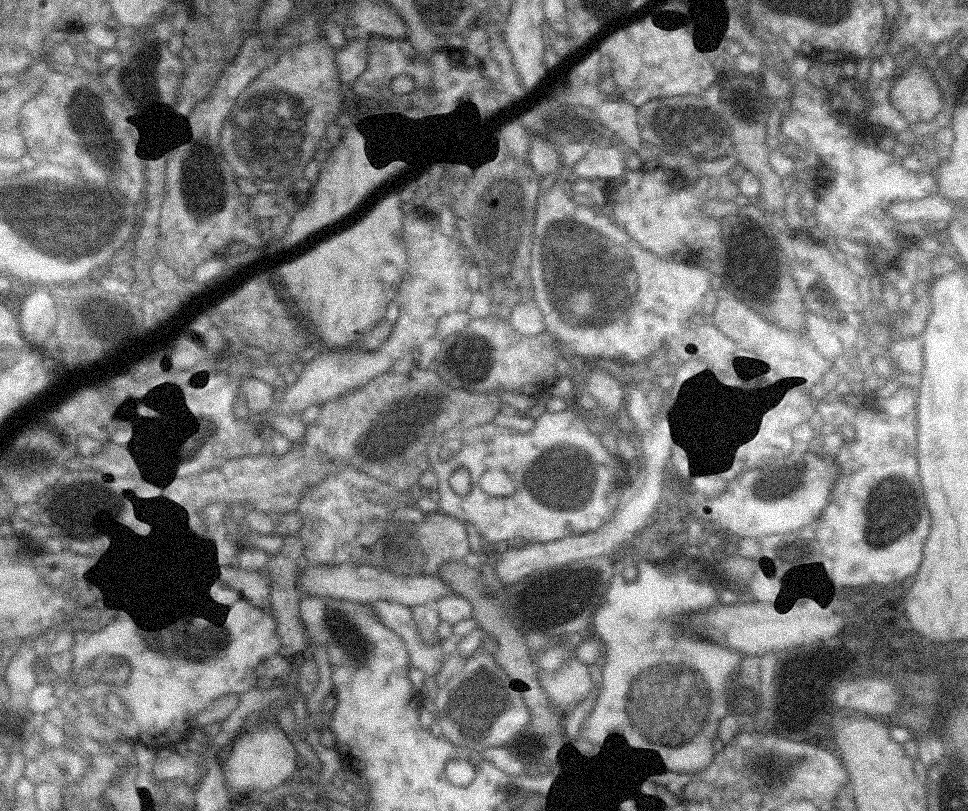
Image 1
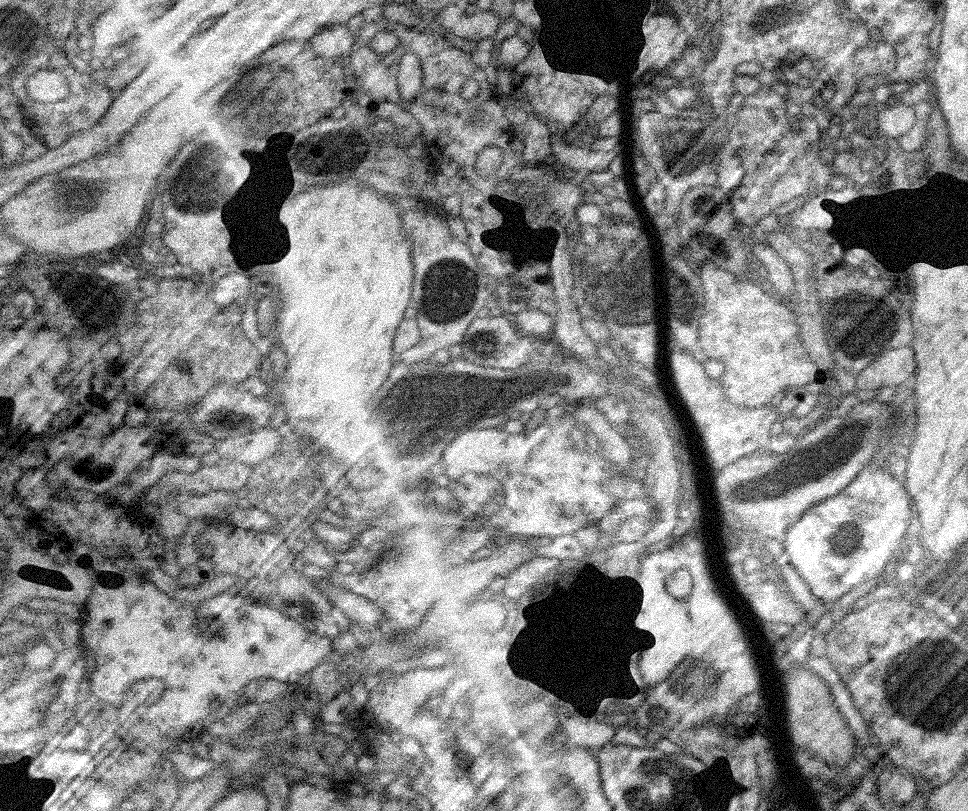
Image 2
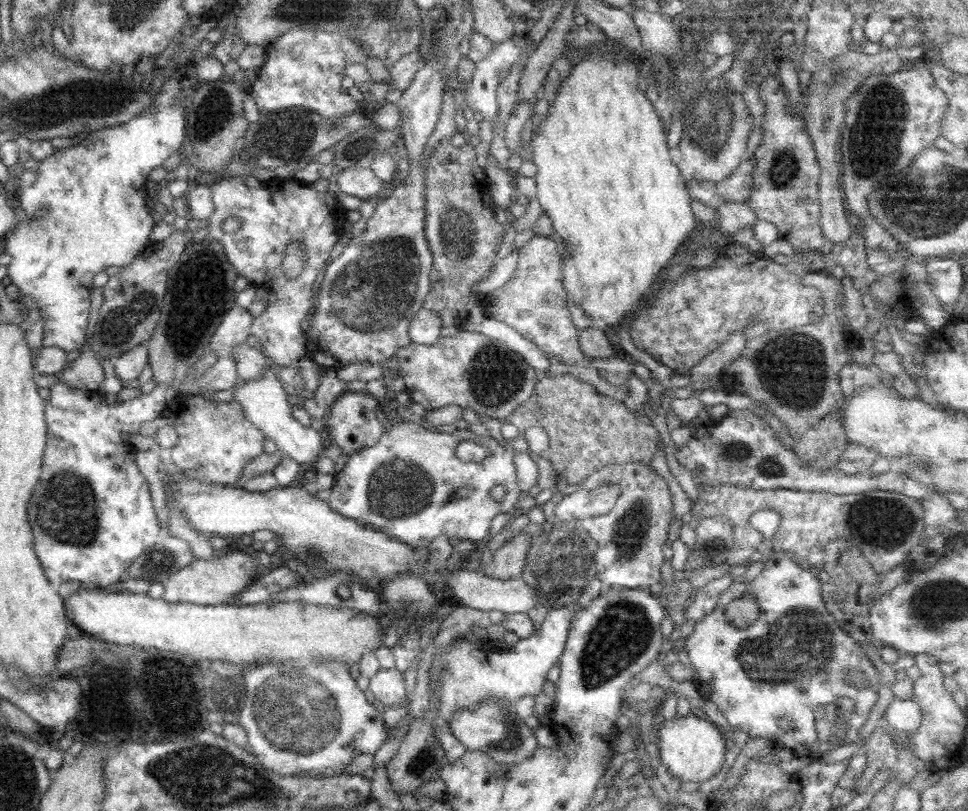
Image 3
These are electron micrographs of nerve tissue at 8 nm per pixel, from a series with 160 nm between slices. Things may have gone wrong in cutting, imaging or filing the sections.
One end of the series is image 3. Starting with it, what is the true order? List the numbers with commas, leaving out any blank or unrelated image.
3, 1, 2

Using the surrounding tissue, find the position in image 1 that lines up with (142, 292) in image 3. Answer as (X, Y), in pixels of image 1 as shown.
(818, 282)

